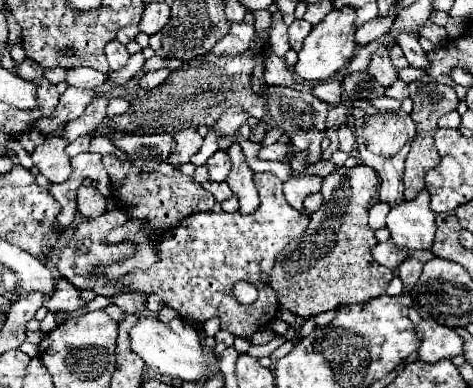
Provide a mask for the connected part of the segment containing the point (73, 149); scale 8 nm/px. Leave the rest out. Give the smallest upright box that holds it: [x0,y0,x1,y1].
[66,135,92,157]

